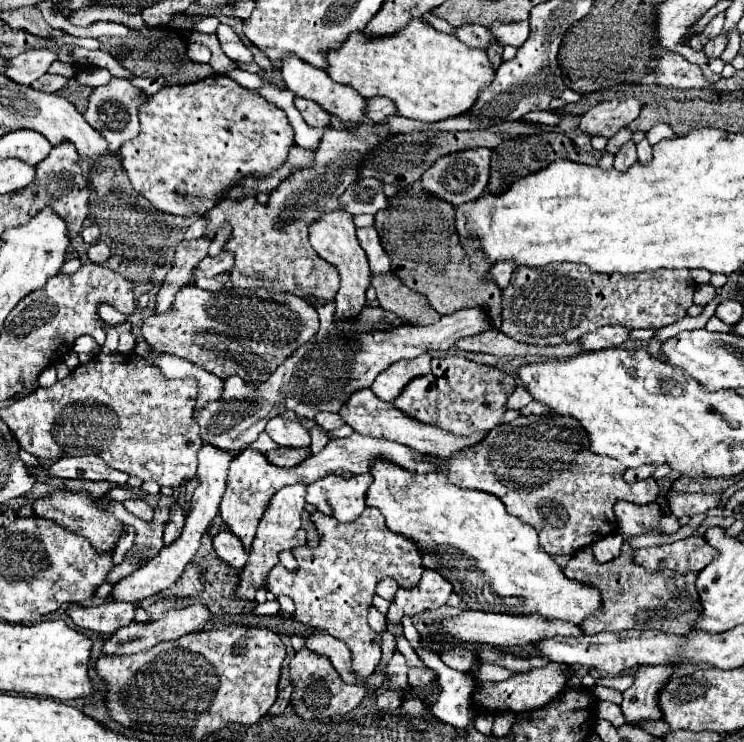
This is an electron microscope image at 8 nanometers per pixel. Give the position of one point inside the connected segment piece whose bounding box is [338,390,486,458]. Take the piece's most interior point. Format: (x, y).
(365, 412)

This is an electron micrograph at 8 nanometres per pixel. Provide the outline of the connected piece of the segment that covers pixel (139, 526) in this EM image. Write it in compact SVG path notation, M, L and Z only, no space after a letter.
M100 502L100 506L104 509L106 507L107 512L118 516L118 518L122 518L124 524L130 524L130 526L136 530L134 548L136 548L136 554L140 556L140 564L142 564L142 562L148 562L148 560L152 560L156 554L160 554L160 550L164 548L162 534L164 534L164 526L166 526L166 522L168 522L170 508L160 508L160 506L156 506L156 508L154 508L152 524L148 526L148 522L144 522L144 520L136 518L134 514L130 514L121 502Z

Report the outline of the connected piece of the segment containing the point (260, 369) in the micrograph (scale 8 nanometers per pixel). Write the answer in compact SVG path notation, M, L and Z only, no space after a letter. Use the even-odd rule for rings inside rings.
M186 284L182 290L176 292L172 306L156 316L150 316L142 324L142 336L150 344L150 348L158 354L174 354L184 358L218 378L226 380L228 376L240 376L246 382L260 384L274 372L298 346L308 342L318 332L318 312L308 306L302 298L294 294L272 294L266 290L248 290L248 288L224 288L222 292L208 292L198 288L196 284ZM228 298L230 302L224 304L220 300Z

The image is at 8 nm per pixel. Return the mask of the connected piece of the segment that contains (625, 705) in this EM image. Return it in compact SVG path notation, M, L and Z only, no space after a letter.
M674 664L640 666L634 672L634 682L622 692L622 714L628 724L638 726L644 720L662 720L662 710L658 706L658 694L668 684L674 674Z

